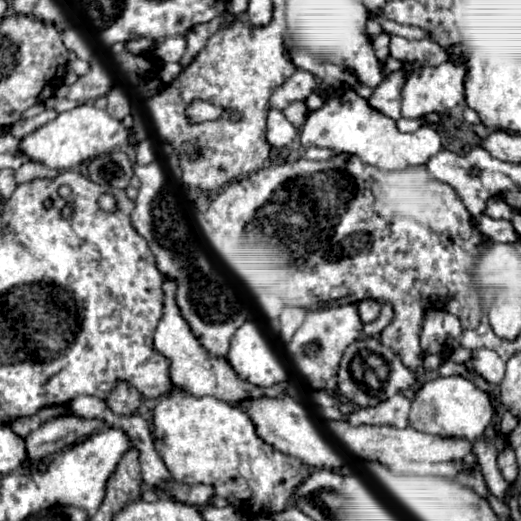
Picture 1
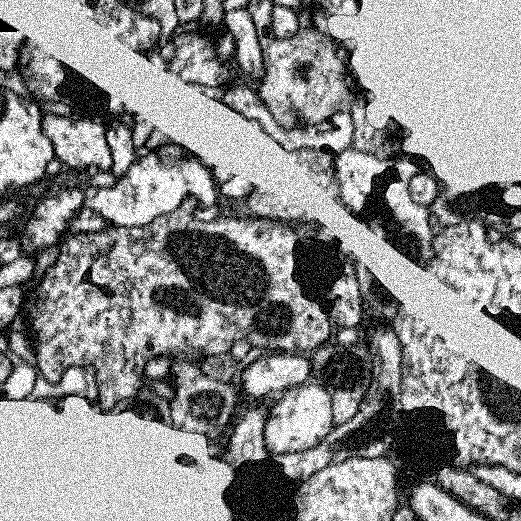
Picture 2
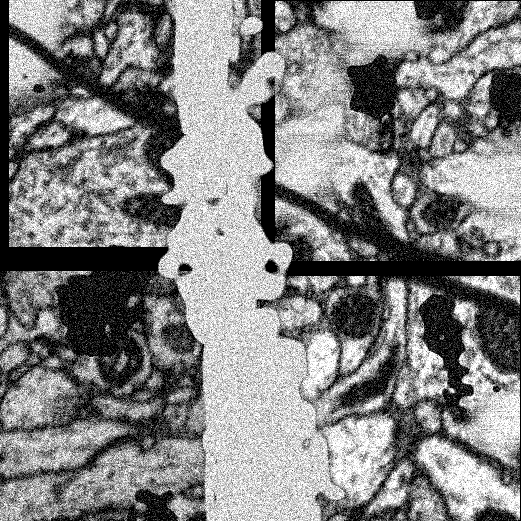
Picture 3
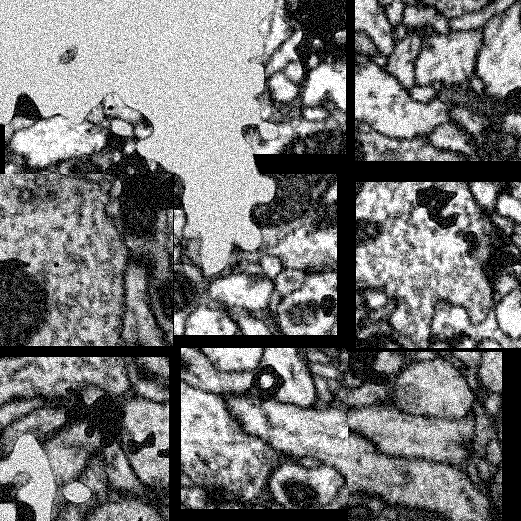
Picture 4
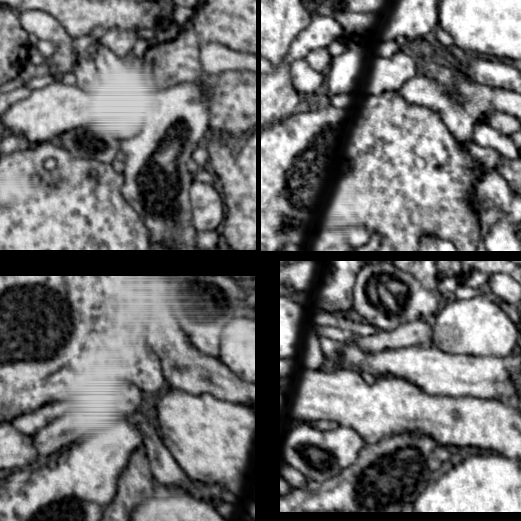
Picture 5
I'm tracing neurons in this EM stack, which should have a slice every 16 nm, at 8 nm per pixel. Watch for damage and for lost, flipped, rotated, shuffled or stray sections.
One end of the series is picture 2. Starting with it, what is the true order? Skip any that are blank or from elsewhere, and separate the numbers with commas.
2, 3, 4, 5, 1

